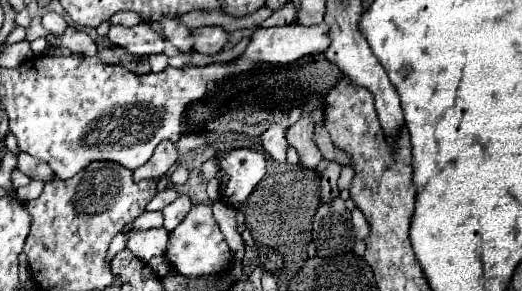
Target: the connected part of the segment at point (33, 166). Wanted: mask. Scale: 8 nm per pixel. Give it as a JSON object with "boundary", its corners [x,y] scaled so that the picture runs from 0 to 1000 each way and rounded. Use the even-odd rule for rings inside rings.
{"boundary":[[[38,526],[33,577],[59,615],[84,622],[84,629],[92,629],[92,622],[103,615],[100,581],[84,553],[73,553],[69,540],[57,540],[54,526]]]}

